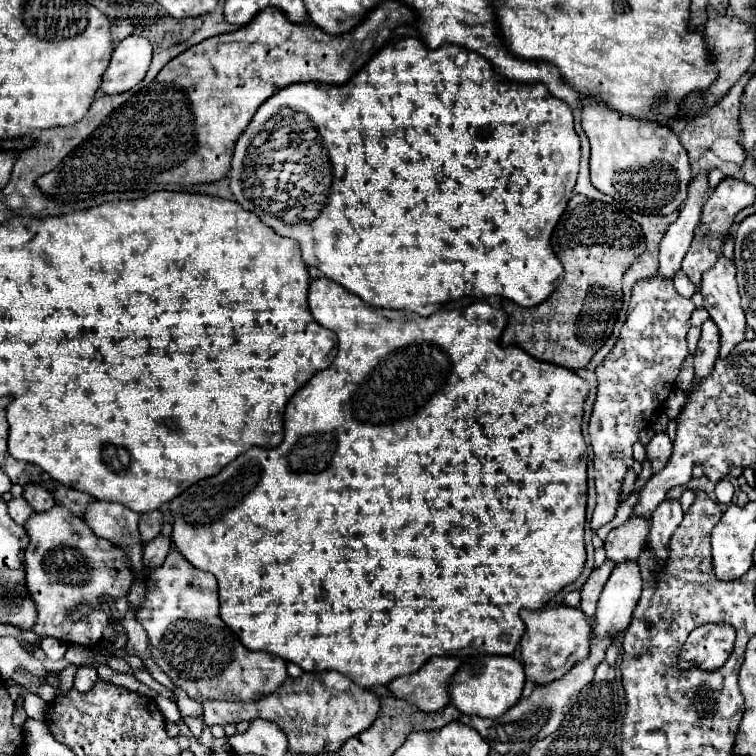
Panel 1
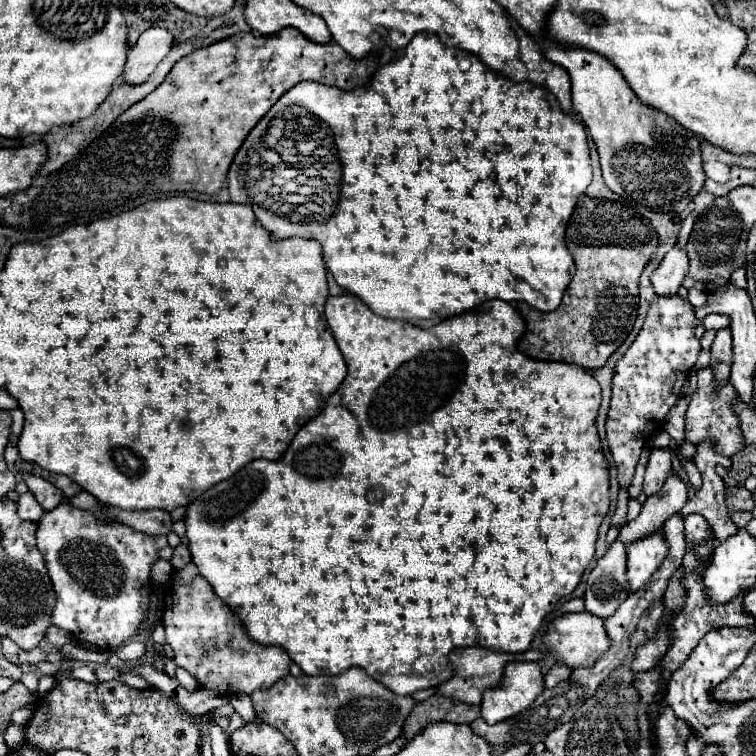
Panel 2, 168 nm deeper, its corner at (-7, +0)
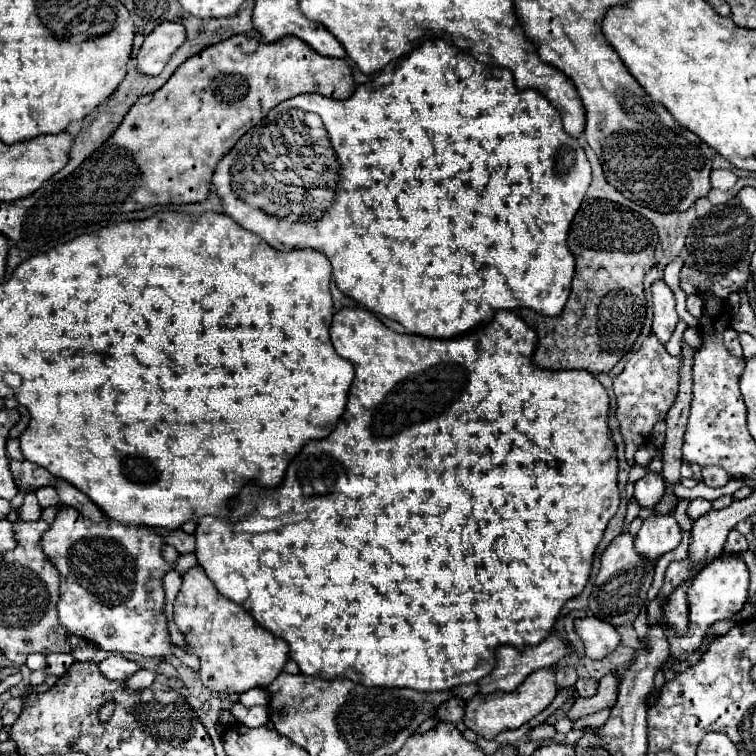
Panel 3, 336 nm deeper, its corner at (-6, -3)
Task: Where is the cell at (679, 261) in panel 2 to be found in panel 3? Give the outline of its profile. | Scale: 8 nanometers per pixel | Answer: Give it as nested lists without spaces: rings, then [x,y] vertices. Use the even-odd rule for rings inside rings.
[[[664,280],[654,282],[652,286],[652,298],[654,298],[654,322],[652,322],[652,334],[666,344],[678,324],[676,314],[676,302],[672,290],[666,286]]]

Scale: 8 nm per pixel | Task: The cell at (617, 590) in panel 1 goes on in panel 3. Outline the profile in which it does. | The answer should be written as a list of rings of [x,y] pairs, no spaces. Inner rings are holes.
[[[652,512],[652,516],[648,516],[642,522],[642,528],[636,536],[636,550],[648,560],[656,562],[664,552],[674,550],[680,542],[682,542],[682,530],[674,514]]]

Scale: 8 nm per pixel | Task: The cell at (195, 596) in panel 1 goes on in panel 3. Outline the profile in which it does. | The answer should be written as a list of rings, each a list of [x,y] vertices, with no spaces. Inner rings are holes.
[[[202,566],[190,568],[182,578],[182,588],[174,600],[174,622],[184,630],[192,652],[202,662],[198,670],[202,684],[220,694],[242,694],[250,688],[266,688],[288,660],[286,640],[274,638],[272,632],[256,624],[242,606],[222,596]]]

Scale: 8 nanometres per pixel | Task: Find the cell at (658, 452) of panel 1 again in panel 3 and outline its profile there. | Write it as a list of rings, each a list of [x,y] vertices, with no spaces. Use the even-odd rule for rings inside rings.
[[[650,472],[642,480],[636,482],[634,498],[640,508],[654,508],[658,504],[658,500],[662,500],[664,492],[666,492],[666,486],[664,486],[664,480],[660,478],[660,474]]]

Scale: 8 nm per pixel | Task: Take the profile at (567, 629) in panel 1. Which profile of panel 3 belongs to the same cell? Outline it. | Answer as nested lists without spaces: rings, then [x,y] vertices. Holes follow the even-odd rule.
[[[586,616],[576,620],[576,632],[584,640],[584,650],[588,658],[604,658],[616,650],[620,644],[620,634],[612,624],[598,620],[596,616]]]

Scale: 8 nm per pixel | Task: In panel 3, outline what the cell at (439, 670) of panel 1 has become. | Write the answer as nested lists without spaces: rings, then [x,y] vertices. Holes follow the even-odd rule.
[[[556,632],[548,634],[540,644],[536,646],[530,646],[530,648],[524,648],[518,650],[514,646],[500,646],[496,650],[496,668],[486,676],[482,678],[478,684],[480,684],[480,692],[482,694],[492,694],[492,692],[514,692],[514,688],[518,688],[518,684],[522,684],[522,680],[526,680],[526,676],[530,676],[530,672],[534,670],[542,670],[542,668],[552,668],[560,658],[564,658],[566,654],[570,654],[568,650],[568,644],[564,642],[564,638],[560,638]]]

